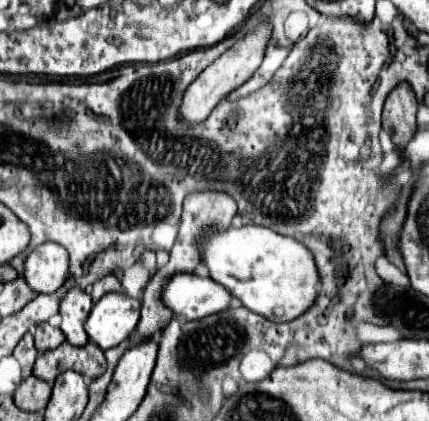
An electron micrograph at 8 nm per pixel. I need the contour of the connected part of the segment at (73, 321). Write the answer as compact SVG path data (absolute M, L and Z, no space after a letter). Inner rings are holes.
M70 289L66 293L66 297L60 303L60 315L62 315L62 325L60 329L66 335L66 341L76 345L76 347L84 347L88 345L88 335L84 331L84 323L86 317L92 309L92 297L80 289Z

